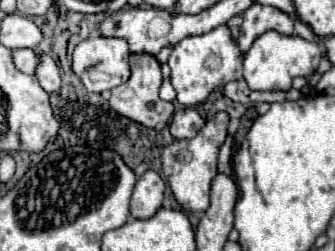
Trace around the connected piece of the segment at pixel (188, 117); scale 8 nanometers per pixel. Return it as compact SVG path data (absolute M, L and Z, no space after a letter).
M183 108L183 110L175 112L171 118L171 124L169 124L171 136L179 138L179 140L181 138L193 138L201 130L203 122L205 120L199 116L199 112L195 108Z

